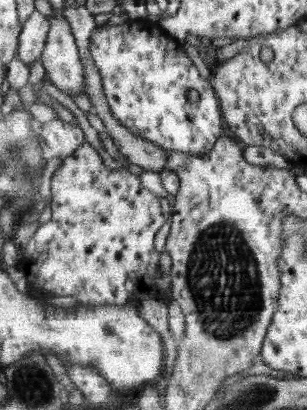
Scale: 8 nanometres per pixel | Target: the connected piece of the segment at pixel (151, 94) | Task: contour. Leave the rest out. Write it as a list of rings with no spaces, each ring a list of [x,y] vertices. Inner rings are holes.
[[[131,17],[120,25],[97,26],[91,35],[90,50],[103,78],[105,96],[111,112],[121,126],[169,152],[201,155],[213,148],[213,141],[221,133],[221,113],[215,99],[216,93],[205,77],[199,75],[199,69],[183,50],[183,42],[174,38],[167,29],[151,23],[147,17]],[[191,89],[199,91],[201,99],[197,103],[191,103],[187,97]]]

